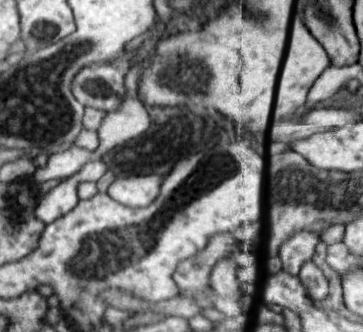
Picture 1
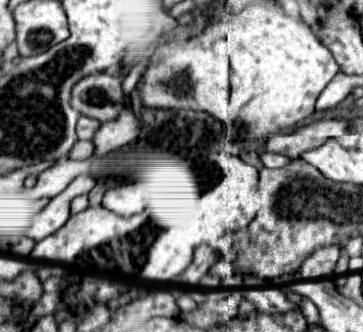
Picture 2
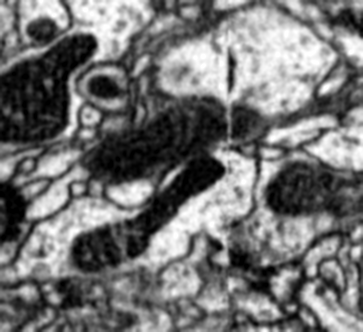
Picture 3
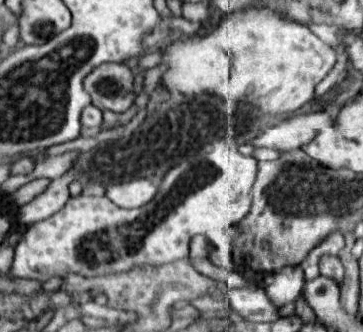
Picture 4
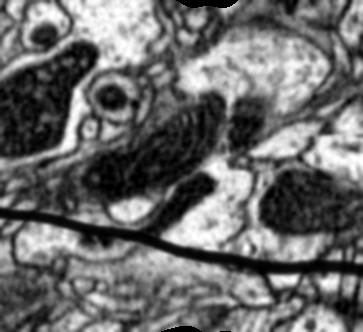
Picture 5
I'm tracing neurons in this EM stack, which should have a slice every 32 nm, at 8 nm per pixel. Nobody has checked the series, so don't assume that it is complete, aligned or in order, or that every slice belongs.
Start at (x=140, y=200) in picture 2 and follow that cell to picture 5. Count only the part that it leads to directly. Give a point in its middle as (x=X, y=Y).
(x=132, y=210)

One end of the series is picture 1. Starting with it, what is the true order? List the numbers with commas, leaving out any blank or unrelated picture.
1, 2, 3, 4, 5

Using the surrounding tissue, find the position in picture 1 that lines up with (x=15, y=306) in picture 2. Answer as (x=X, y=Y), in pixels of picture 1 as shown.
(x=21, y=317)

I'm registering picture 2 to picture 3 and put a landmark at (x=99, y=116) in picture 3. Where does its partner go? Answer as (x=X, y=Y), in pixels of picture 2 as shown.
(x=99, y=126)

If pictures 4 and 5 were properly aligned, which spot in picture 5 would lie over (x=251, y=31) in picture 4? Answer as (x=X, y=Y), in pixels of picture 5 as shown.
(x=250, y=39)

